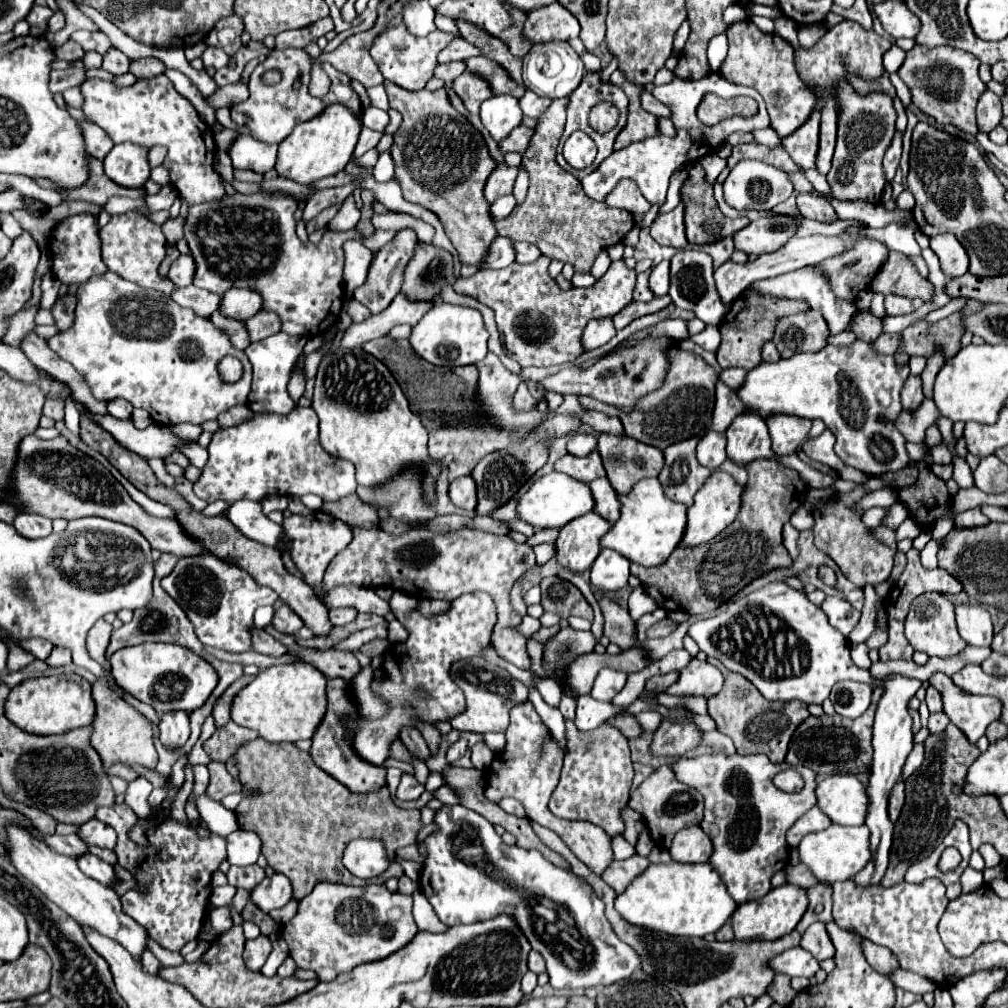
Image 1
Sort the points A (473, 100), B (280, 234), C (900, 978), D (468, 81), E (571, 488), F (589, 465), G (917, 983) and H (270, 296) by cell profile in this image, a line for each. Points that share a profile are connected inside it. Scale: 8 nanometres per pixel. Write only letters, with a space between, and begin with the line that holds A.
A D
B H
C G
E
F

